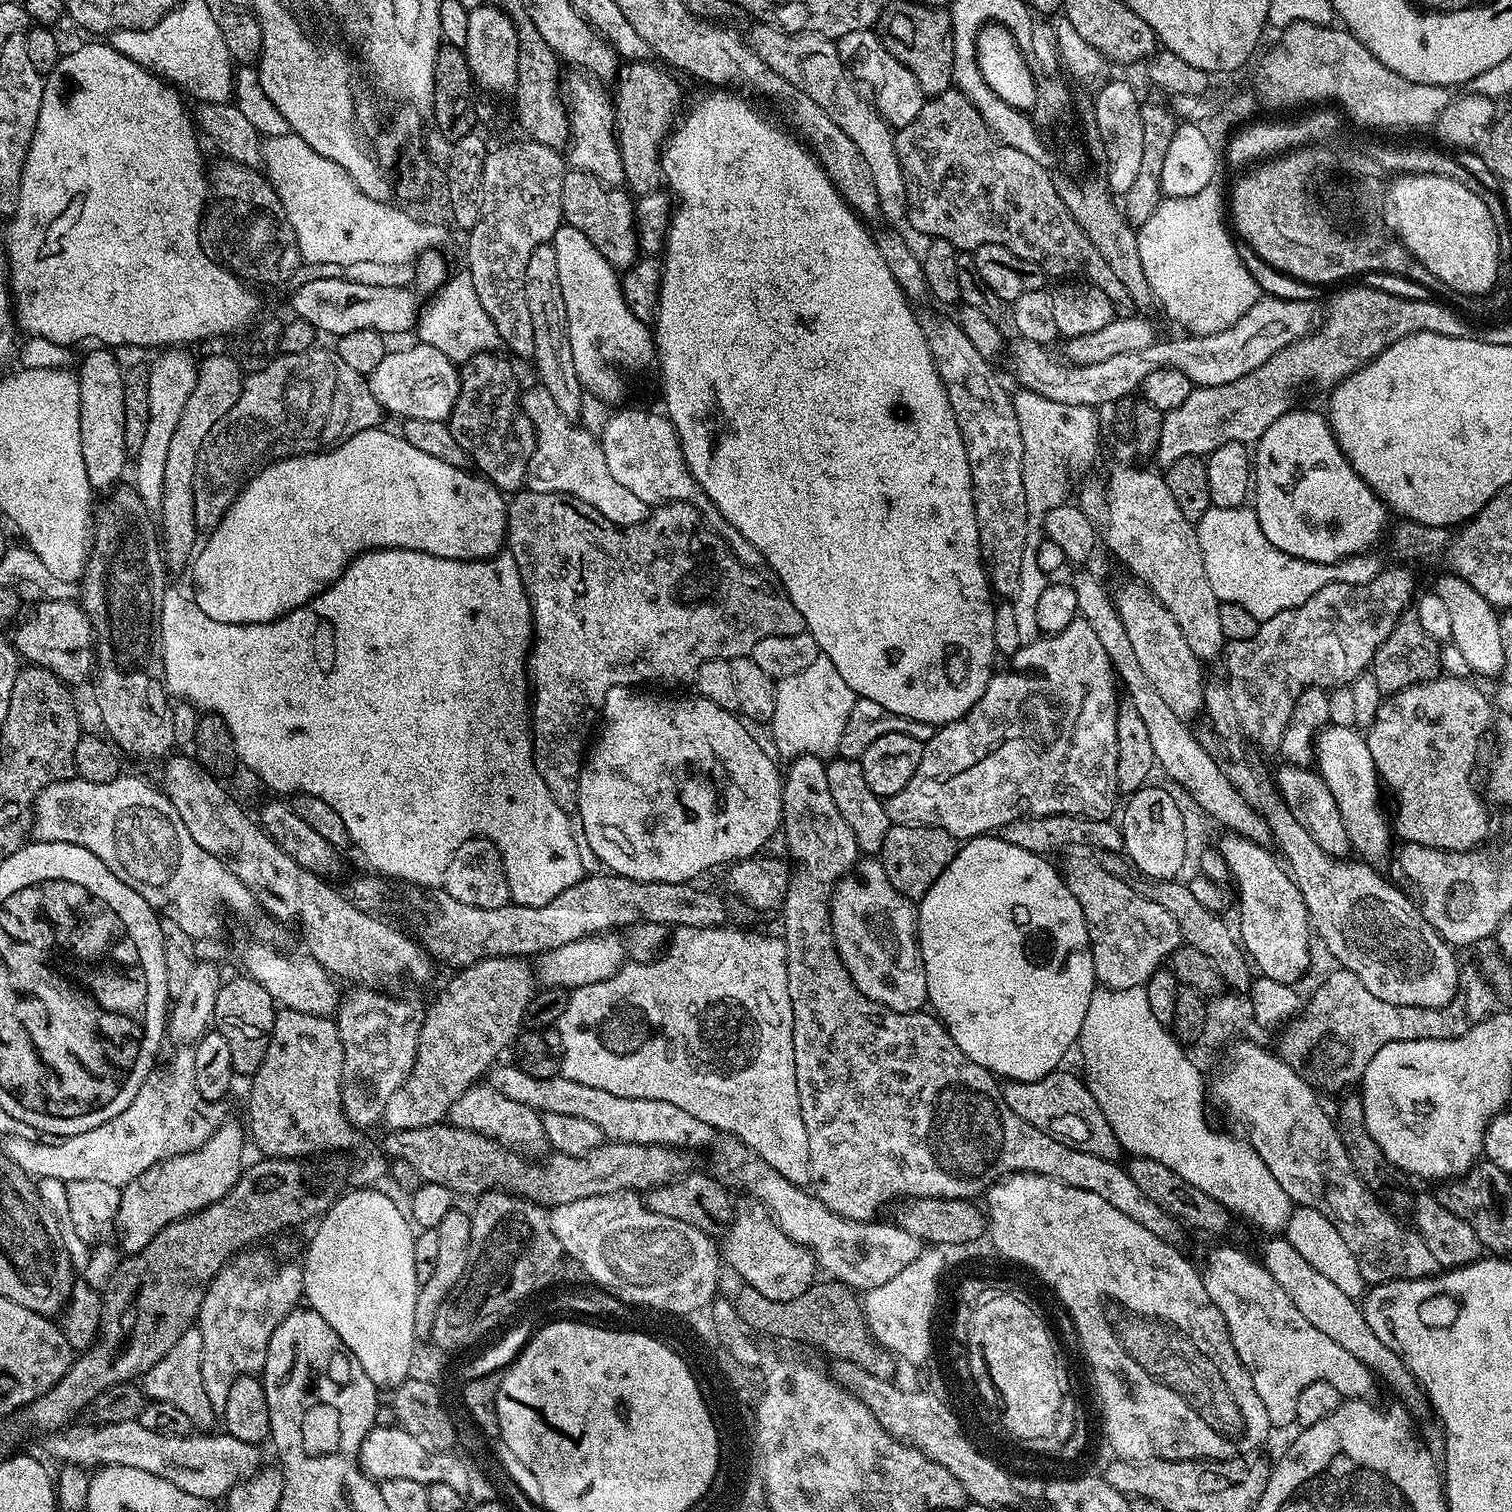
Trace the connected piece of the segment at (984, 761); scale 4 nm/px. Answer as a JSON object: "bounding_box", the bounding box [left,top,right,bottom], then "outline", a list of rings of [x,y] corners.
{"bounding_box":[884,618,1118,842],"outline":[[[1078,618],[1066,626],[1066,630],[1044,634],[1031,644],[1020,647],[1010,657],[1009,666],[1005,672],[997,671],[992,681],[986,686],[982,698],[974,702],[972,709],[953,724],[943,725],[924,745],[922,762],[918,762],[918,770],[914,770],[914,778],[906,782],[898,794],[887,797],[884,809],[892,824],[925,824],[931,828],[945,828],[957,841],[963,842],[974,836],[995,833],[1007,829],[1010,822],[1025,818],[1042,816],[1085,816],[1091,820],[1108,818],[1116,808],[1116,771],[1118,770],[1118,726],[1116,725],[1116,710],[1118,707],[1118,677],[1113,669],[1111,658],[1106,654],[1101,639],[1094,632],[1094,627],[1083,618]]]}

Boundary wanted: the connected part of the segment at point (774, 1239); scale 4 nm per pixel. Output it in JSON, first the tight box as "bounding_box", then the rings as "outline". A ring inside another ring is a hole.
{"bounding_box":[722,1198,818,1302],"outline":[[[751,1198],[737,1199],[732,1214],[732,1224],[722,1237],[722,1260],[741,1276],[743,1283],[749,1288],[758,1290],[758,1294],[766,1294],[766,1298],[774,1298],[778,1302],[786,1302],[790,1298],[798,1298],[798,1294],[806,1294],[818,1276],[818,1265],[815,1255],[798,1242],[794,1242],[776,1225],[774,1217],[764,1209],[763,1204]]]}

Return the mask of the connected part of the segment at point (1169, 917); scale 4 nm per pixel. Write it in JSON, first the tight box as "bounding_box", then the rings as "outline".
{"bounding_box":[1066,860,1182,990],"outline":[[[1076,860],[1066,868],[1066,879],[1070,894],[1078,898],[1078,906],[1082,908],[1082,914],[1086,918],[1092,938],[1092,957],[1094,958],[1094,970],[1096,979],[1103,987],[1126,990],[1127,988],[1143,988],[1148,979],[1161,971],[1160,964],[1169,959],[1172,953],[1182,944],[1180,927],[1174,922],[1174,914],[1153,900],[1147,894],[1135,892],[1120,876],[1115,876],[1108,868],[1095,864],[1092,860]]]}

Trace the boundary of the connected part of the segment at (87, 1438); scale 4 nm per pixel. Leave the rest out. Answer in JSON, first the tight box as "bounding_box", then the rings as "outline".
{"bounding_box":[43,1420,263,1500],"outline":[[[137,1420],[90,1426],[73,1423],[53,1432],[43,1441],[54,1459],[83,1468],[98,1468],[105,1464],[131,1466],[157,1474],[203,1500],[225,1497],[240,1479],[248,1479],[263,1465],[259,1445],[241,1442],[225,1432],[204,1432],[190,1436],[164,1435],[146,1430]]]}

